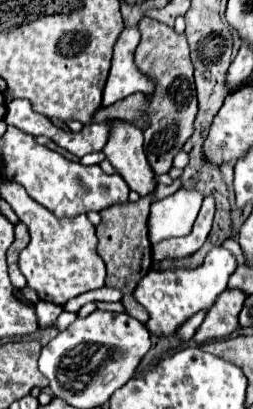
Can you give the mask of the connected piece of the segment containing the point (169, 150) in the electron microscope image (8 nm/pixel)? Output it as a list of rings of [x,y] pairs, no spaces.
[[[143,17],[139,21],[141,31],[141,43],[135,51],[135,63],[137,67],[153,77],[157,81],[155,93],[151,101],[145,101],[141,95],[129,95],[123,101],[117,101],[111,107],[99,109],[94,117],[93,123],[101,123],[108,119],[121,119],[131,121],[145,113],[149,117],[149,127],[145,129],[145,153],[155,169],[155,173],[169,173],[173,167],[173,157],[183,149],[185,141],[193,135],[193,123],[197,115],[197,95],[193,85],[193,65],[189,59],[189,45],[185,35],[175,33],[173,27]]]

